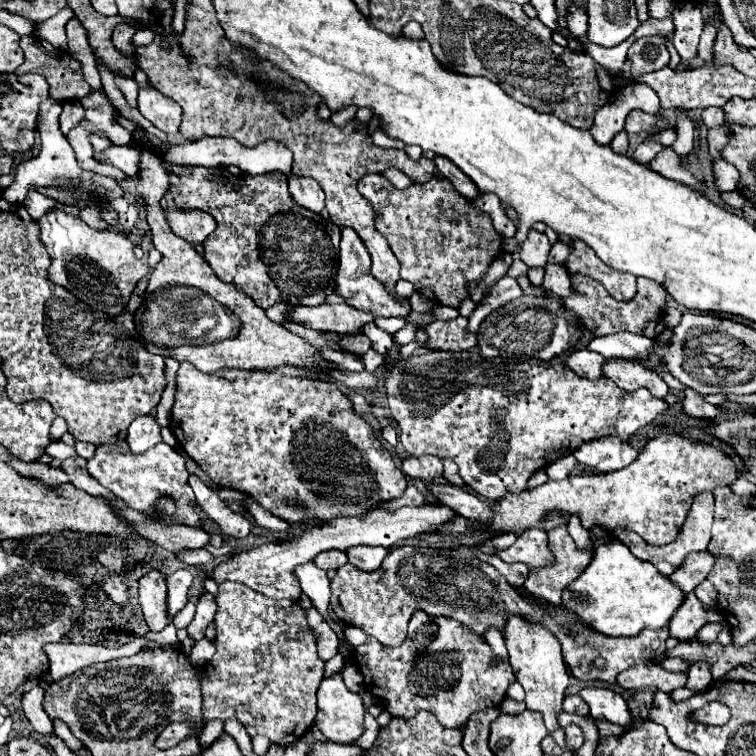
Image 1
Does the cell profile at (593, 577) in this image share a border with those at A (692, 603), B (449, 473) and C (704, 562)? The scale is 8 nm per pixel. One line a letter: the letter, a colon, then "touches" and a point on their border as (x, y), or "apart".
A: touches (677, 609)
B: apart
C: touches (677, 584)

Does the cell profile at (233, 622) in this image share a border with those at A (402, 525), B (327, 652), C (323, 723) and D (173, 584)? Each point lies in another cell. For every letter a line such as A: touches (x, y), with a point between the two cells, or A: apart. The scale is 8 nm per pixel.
A: touches (257, 591)
B: touches (314, 637)
C: touches (316, 700)
D: apart

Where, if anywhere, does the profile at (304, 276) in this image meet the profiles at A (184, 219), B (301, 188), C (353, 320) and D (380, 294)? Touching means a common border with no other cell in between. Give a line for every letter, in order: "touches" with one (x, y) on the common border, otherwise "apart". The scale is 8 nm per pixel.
A: touches (214, 219)
B: touches (296, 202)
C: touches (307, 306)
D: touches (338, 260)

